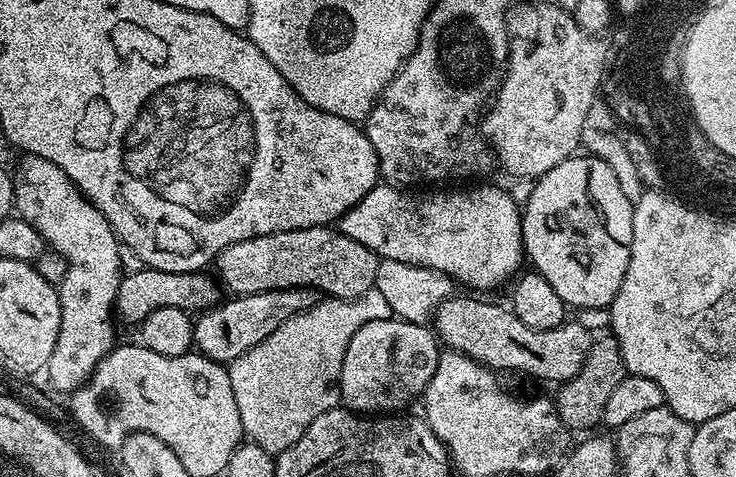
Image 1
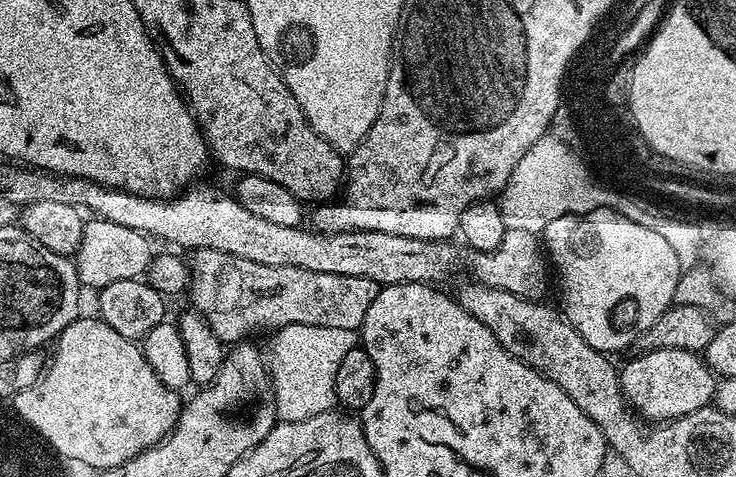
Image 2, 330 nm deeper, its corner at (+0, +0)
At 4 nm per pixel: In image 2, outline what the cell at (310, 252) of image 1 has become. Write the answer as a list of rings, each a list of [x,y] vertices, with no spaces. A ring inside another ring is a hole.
[[[195,249],[190,260],[192,294],[191,307],[218,334],[225,345],[235,346],[252,338],[255,332],[285,328],[291,324],[302,326],[334,326],[334,330],[359,330],[366,318],[366,310],[378,298],[381,285],[370,278],[350,278],[350,274],[318,274],[314,270],[302,270],[298,266],[262,266],[262,262],[250,262],[250,258],[238,258],[222,250]]]

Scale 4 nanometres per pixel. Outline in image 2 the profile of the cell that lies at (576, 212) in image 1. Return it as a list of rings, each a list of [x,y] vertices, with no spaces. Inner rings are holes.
[[[599,208],[586,214],[566,214],[562,218],[554,218],[554,222],[550,222],[550,226],[546,226],[543,230],[542,244],[550,257],[550,264],[555,275],[556,272],[560,275],[561,305],[559,304],[559,307],[562,309],[562,315],[570,326],[574,326],[574,330],[578,330],[578,334],[582,334],[582,338],[586,338],[586,342],[590,342],[590,346],[594,346],[594,350],[613,354],[612,352],[620,352],[631,344],[635,345],[644,332],[650,330],[650,326],[654,326],[654,322],[658,322],[658,318],[662,318],[664,311],[673,305],[674,290],[678,286],[678,278],[682,271],[678,254],[674,254],[674,246],[670,246],[666,238],[654,234],[654,230],[650,230],[647,226],[638,226],[638,222],[630,222],[630,218],[618,214],[612,208]]]

